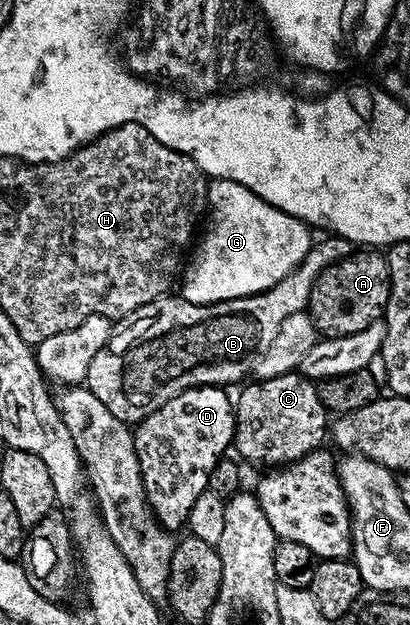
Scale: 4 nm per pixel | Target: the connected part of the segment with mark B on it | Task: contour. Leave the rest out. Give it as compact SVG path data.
M328 238L322 243L321 240L314 242L300 267L296 267L271 289L260 291L258 295L195 305L176 294L169 293L143 305L120 324L122 327L118 326L114 330L109 336L109 345L99 349L99 353L95 353L95 361L91 361L87 369L84 386L95 397L99 397L119 421L136 425L142 423L151 413L155 413L155 409L167 405L171 397L179 397L179 393L192 387L216 387L237 382L240 384L246 378L244 375L248 371L250 374L261 360L261 356L267 353L271 341L275 341L275 337L280 333L283 321L287 321L291 313L299 313L308 308L313 287L319 276L325 272L325 268L354 254L354 244L348 243L346 239Z

